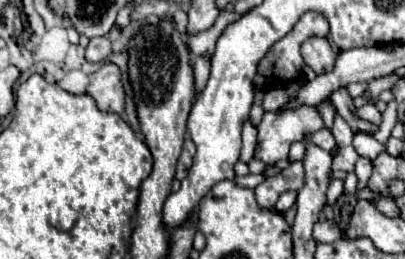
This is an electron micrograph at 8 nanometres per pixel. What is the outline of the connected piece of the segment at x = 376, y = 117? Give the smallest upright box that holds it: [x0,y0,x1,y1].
[358,104,380,124]

